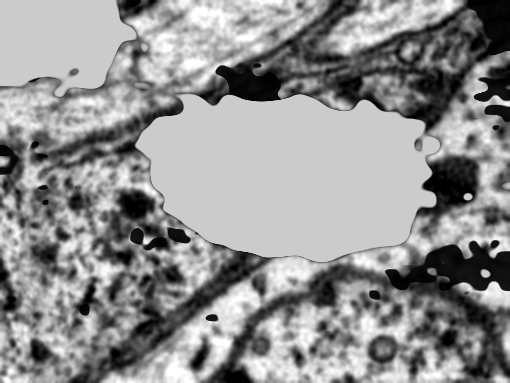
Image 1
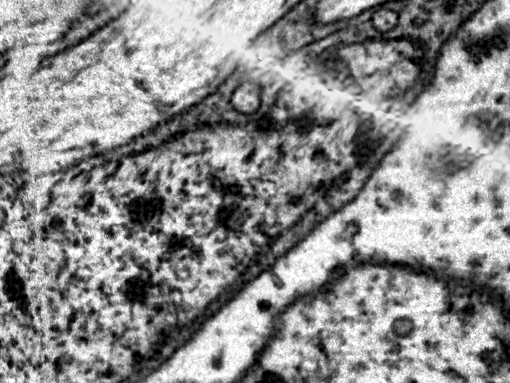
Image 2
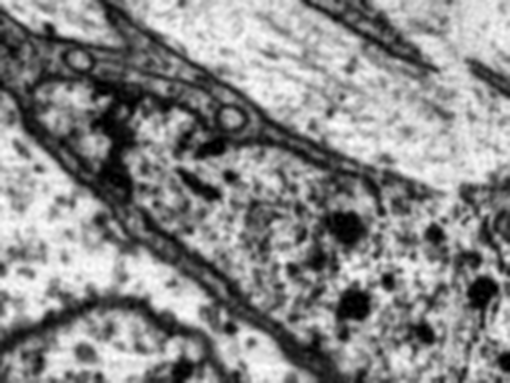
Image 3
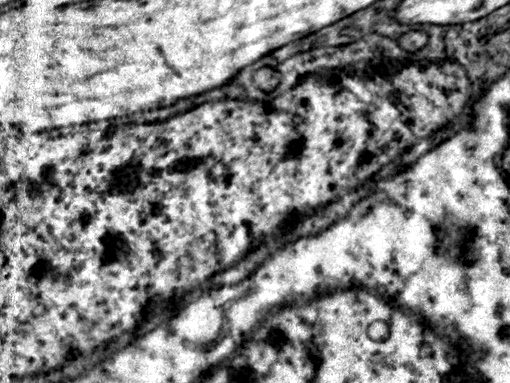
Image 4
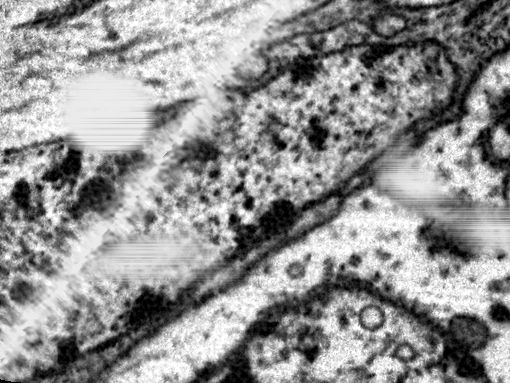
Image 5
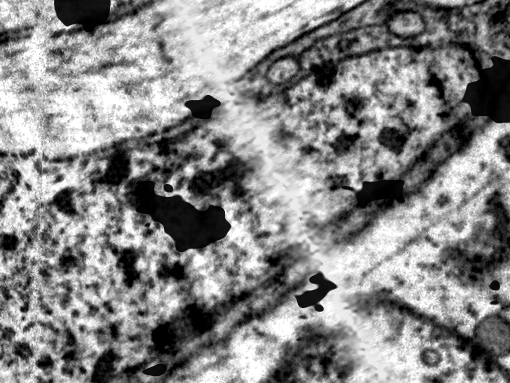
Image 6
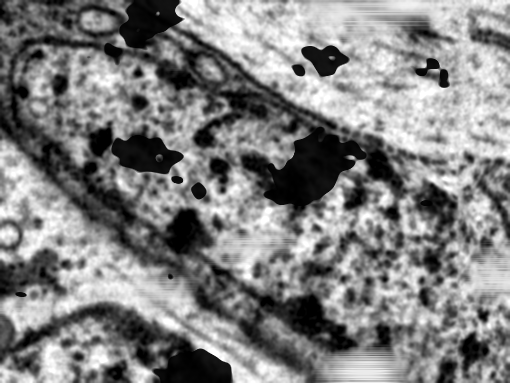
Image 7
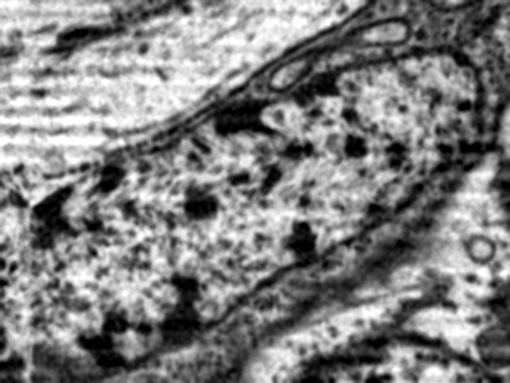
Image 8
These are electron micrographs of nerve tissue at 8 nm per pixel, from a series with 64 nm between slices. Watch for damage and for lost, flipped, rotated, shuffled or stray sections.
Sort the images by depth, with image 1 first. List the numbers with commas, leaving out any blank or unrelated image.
1, 2, 3, 4, 5, 6, 7, 8

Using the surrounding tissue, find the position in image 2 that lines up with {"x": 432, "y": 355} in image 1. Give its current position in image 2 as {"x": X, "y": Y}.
{"x": 452, "y": 330}

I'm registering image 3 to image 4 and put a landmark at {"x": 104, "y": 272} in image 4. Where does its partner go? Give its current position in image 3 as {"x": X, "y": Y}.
{"x": 362, "y": 328}

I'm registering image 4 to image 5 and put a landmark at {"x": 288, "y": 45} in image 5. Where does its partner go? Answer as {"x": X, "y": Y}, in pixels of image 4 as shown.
{"x": 311, "y": 55}

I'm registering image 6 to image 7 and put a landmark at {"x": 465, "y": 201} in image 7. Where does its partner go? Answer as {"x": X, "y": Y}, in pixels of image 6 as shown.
{"x": 33, "y": 199}

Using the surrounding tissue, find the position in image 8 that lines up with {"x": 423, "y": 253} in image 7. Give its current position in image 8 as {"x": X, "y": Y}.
{"x": 64, "y": 266}

